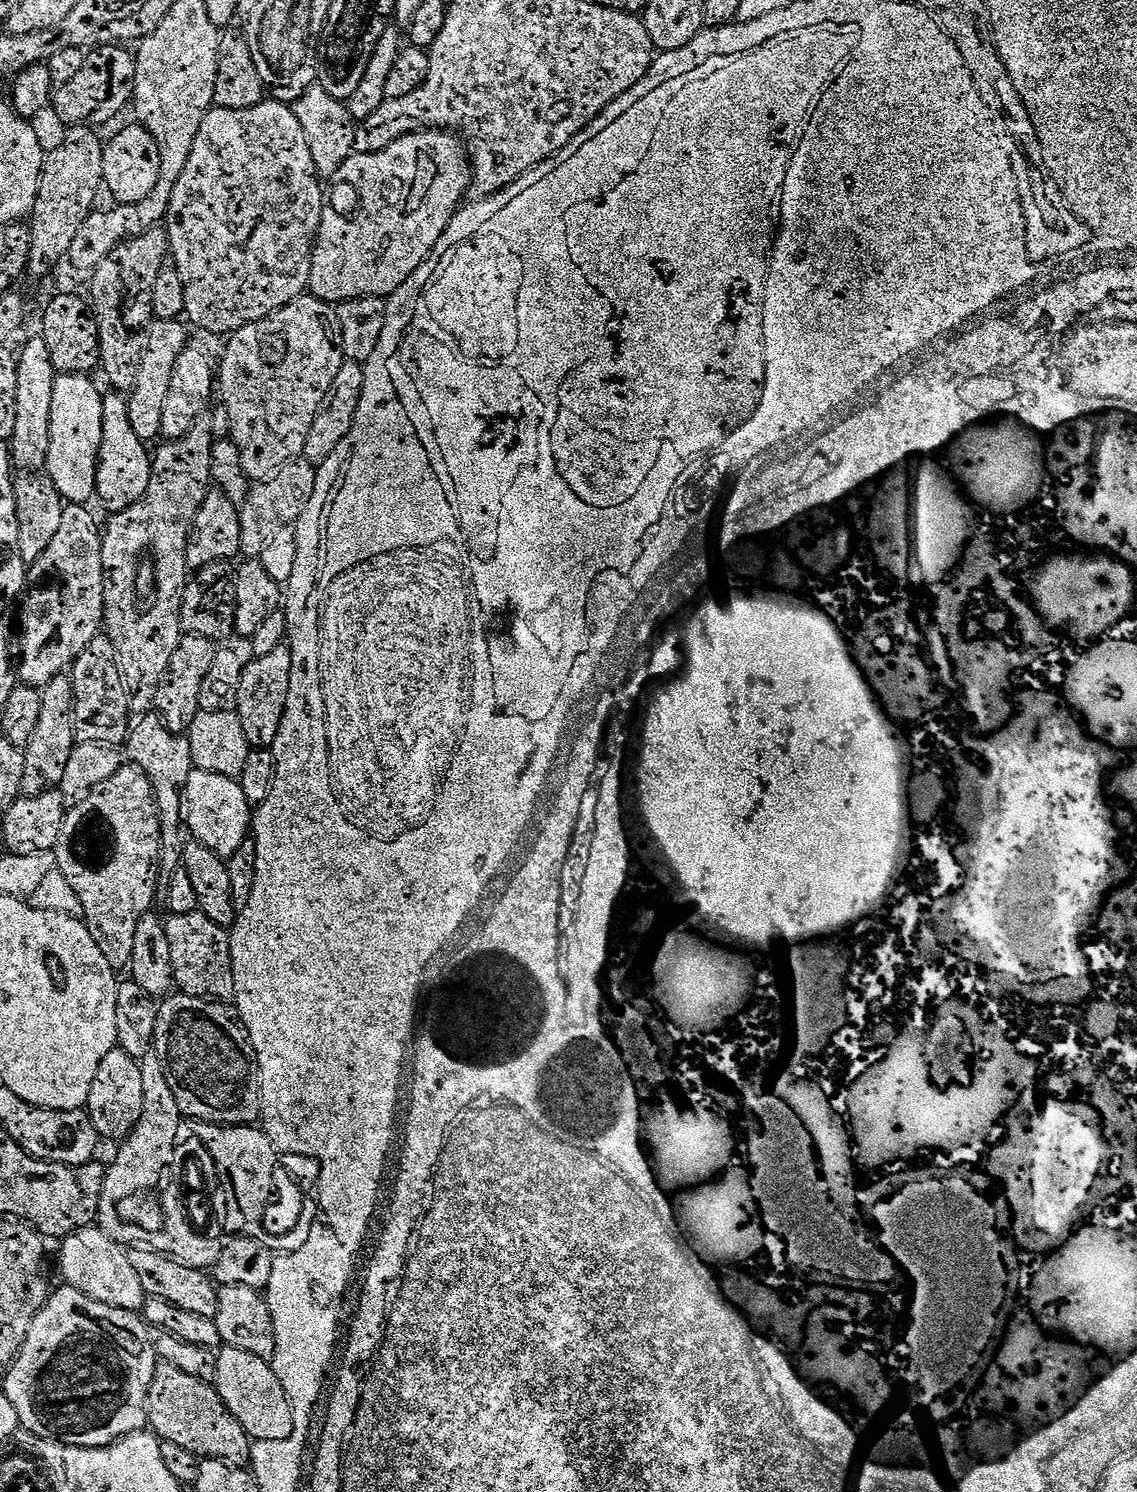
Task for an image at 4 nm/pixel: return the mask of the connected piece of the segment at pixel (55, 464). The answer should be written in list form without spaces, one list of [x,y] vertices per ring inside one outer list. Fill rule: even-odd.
[[[78,372],[57,375],[50,406],[50,454],[46,475],[68,504],[87,505],[96,493],[96,472],[103,440],[103,400],[93,377]]]

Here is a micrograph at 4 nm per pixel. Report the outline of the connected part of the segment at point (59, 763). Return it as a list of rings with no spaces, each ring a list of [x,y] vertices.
[[[61,674],[43,688],[42,713],[34,738],[25,751],[26,762],[22,779],[22,796],[36,798],[48,791],[59,789],[65,778],[65,770],[72,752],[78,745],[77,714],[74,688],[69,675]]]

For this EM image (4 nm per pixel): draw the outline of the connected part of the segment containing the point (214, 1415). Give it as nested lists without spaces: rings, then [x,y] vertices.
[[[161,1363],[150,1382],[148,1424],[161,1441],[182,1446],[199,1458],[222,1460],[233,1466],[249,1463],[250,1438],[232,1417],[215,1387],[170,1363]]]

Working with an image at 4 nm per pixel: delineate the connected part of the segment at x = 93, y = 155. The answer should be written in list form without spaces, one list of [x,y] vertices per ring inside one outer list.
[[[89,125],[68,128],[61,148],[45,155],[39,190],[28,222],[31,230],[30,262],[27,275],[44,278],[67,259],[74,237],[89,214],[95,211],[96,198],[104,181],[105,145]]]

